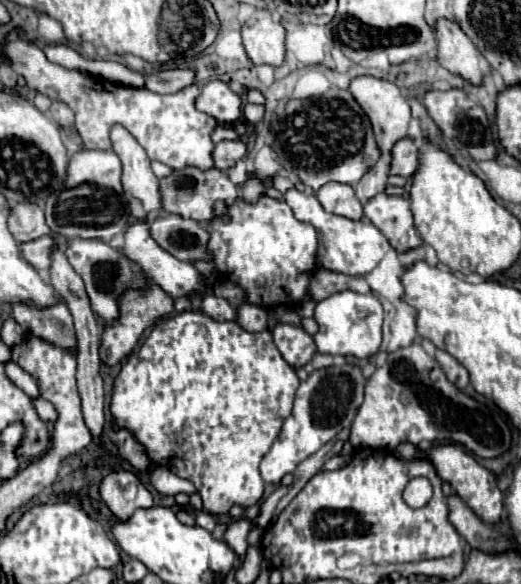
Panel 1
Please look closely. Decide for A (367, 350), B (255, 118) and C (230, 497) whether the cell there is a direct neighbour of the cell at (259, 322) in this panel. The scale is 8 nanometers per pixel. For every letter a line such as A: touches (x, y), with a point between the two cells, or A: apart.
A: apart
B: apart
C: touches (250, 331)

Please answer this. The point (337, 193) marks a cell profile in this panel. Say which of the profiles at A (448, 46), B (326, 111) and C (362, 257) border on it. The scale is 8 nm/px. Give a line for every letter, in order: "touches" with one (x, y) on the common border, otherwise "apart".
A: apart
B: touches (336, 181)
C: touches (335, 213)

